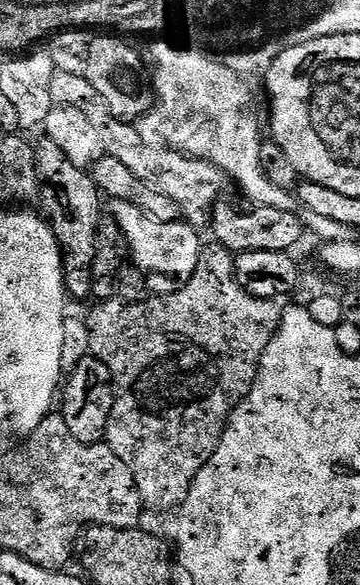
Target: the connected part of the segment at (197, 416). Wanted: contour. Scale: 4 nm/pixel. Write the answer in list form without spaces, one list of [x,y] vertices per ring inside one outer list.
[[[214,241],[208,242],[202,248],[196,271],[175,291],[167,295],[148,297],[142,303],[125,303],[118,298],[113,298],[96,302],[94,305],[96,307],[91,311],[91,320],[87,323],[88,329],[91,330],[91,340],[87,343],[91,351],[88,352],[111,370],[111,378],[117,388],[113,413],[109,417],[105,436],[106,445],[109,449],[113,449],[113,453],[117,453],[117,457],[121,457],[121,461],[125,461],[125,465],[129,465],[129,473],[133,473],[133,481],[137,481],[141,501],[148,512],[171,510],[174,512],[182,508],[183,502],[189,497],[189,489],[193,489],[193,481],[197,473],[201,473],[201,469],[213,457],[213,453],[223,440],[223,434],[228,423],[231,422],[232,415],[239,408],[244,397],[253,389],[261,365],[261,357],[269,341],[277,333],[279,322],[283,320],[283,311],[278,307],[280,304],[276,300],[253,297],[239,284],[239,279],[235,276],[235,255]]]

